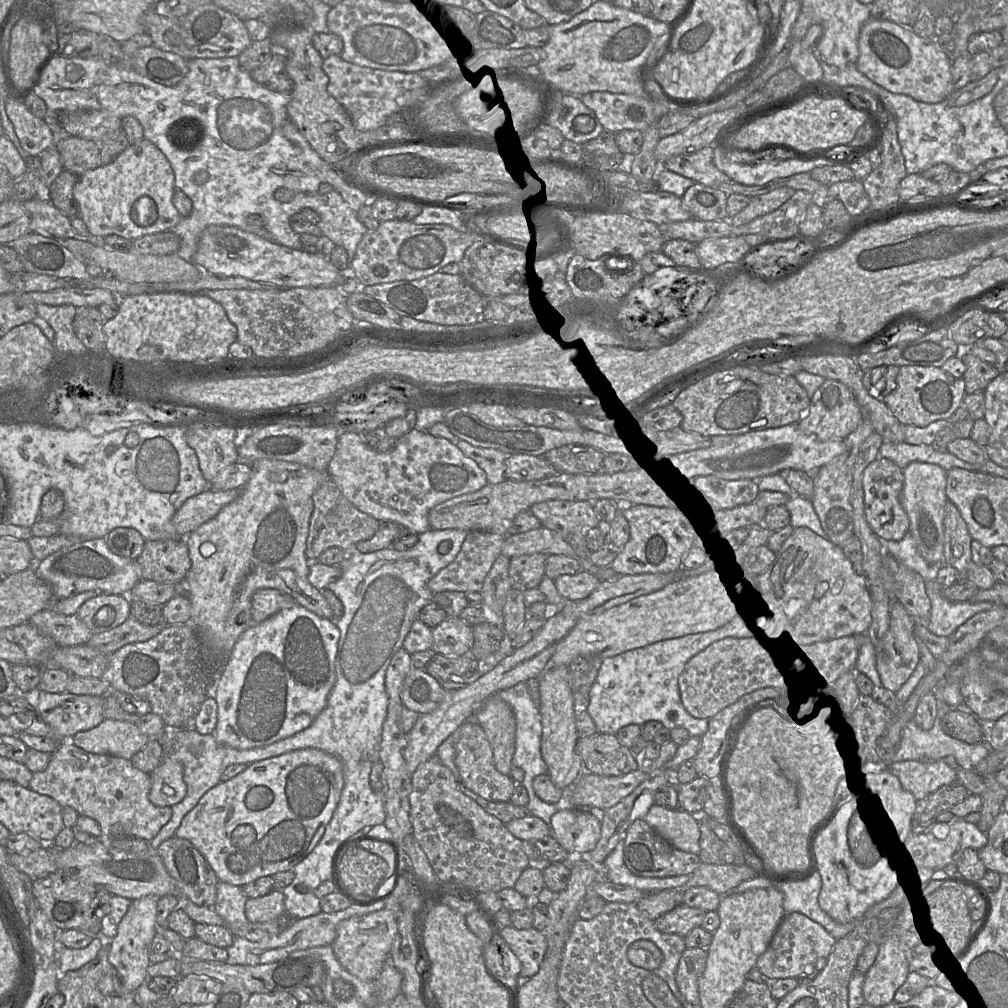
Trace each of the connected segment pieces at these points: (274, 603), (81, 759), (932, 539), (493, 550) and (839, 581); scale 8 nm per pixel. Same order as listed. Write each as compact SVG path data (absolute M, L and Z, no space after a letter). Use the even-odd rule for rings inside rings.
M259 589L252 596L251 613L253 622L260 623L280 610L293 606L295 603L291 596L277 589Z
M72 737L61 740L44 771L33 773L29 788L94 819L105 839L135 837L150 842L172 815L170 806L158 807L149 800L150 774L134 767L129 759L86 752L73 744Z
M912 462L903 470L904 485L900 503L909 518L911 533L919 554L931 564L944 564L944 510L948 501L946 494L947 471L925 462Z
M485 530L467 532L455 559L428 581L429 590L434 594L442 591L480 592L487 573L501 554L504 538L504 535Z
M807 527L794 528L778 551L775 564L761 575L761 590L751 602L758 633L799 643L866 633L872 621L871 609L866 578L856 574L841 547Z

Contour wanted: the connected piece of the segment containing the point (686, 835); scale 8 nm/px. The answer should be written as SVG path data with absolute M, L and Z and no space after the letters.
M654 804L643 819L677 849L699 855L701 831L697 815Z

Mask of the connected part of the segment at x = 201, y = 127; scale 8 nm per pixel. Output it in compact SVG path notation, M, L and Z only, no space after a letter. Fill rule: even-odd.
M56 54L43 70L34 89L34 93L48 107L44 121L55 133L54 146L70 137L58 122L58 112L95 110L120 119L124 116L135 117L143 128L144 138L153 143L169 161L175 176L175 188L183 191L192 202L190 215L183 217L171 229L180 240L176 254L187 262L193 263L200 235L211 225L237 227L286 247L301 250L300 234L291 228L290 217L304 208L310 208L320 217L317 226L322 235L346 250L350 265L359 242L368 230L337 191L333 189L326 194L319 194L320 179L305 162L301 150L283 135L282 126L288 119L287 105L291 93L271 91L255 82L250 73L240 67L238 57L197 58L188 61L189 71L183 80L176 86L167 87L133 70L108 64L100 57L66 58ZM278 188L292 190L295 193L294 198L287 203L277 201L274 193ZM250 214L260 215L264 226L250 225L247 222Z

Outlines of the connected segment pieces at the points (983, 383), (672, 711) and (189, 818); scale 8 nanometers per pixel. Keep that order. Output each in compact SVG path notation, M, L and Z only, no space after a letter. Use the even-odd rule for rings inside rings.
M963 348L959 357L963 360L966 371L963 379L966 386L966 394L984 391L989 383L1000 375L998 369L973 355L969 348Z
M734 616L723 626L679 638L661 640L641 648L604 658L591 687L588 712L598 732L614 734L629 724L643 725L657 720L669 728L685 728L691 736L702 737L709 727L709 718L695 718L683 706L678 679L686 663L712 643L727 637L748 637L754 633L743 619Z
M315 748L293 750L279 756L251 763L240 774L227 781L221 781L209 789L200 798L196 806L184 816L175 835L193 844L209 863L219 881L242 887L260 877L272 876L277 872L293 870L300 861L312 852L333 816L341 796L343 785L343 766L337 757Z

